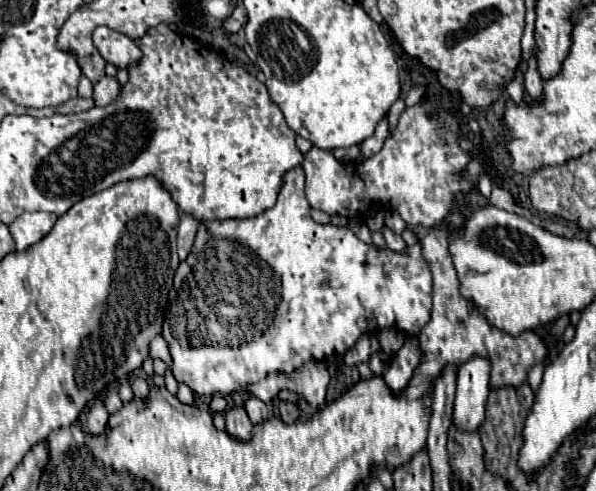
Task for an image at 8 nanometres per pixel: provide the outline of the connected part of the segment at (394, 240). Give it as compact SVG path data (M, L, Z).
M384 227L382 233L384 233L384 239L386 239L386 243L388 243L388 247L390 247L392 251L396 251L396 253L406 253L408 245L404 243L404 239L402 239L400 235L396 235L396 233L390 231L388 227Z

